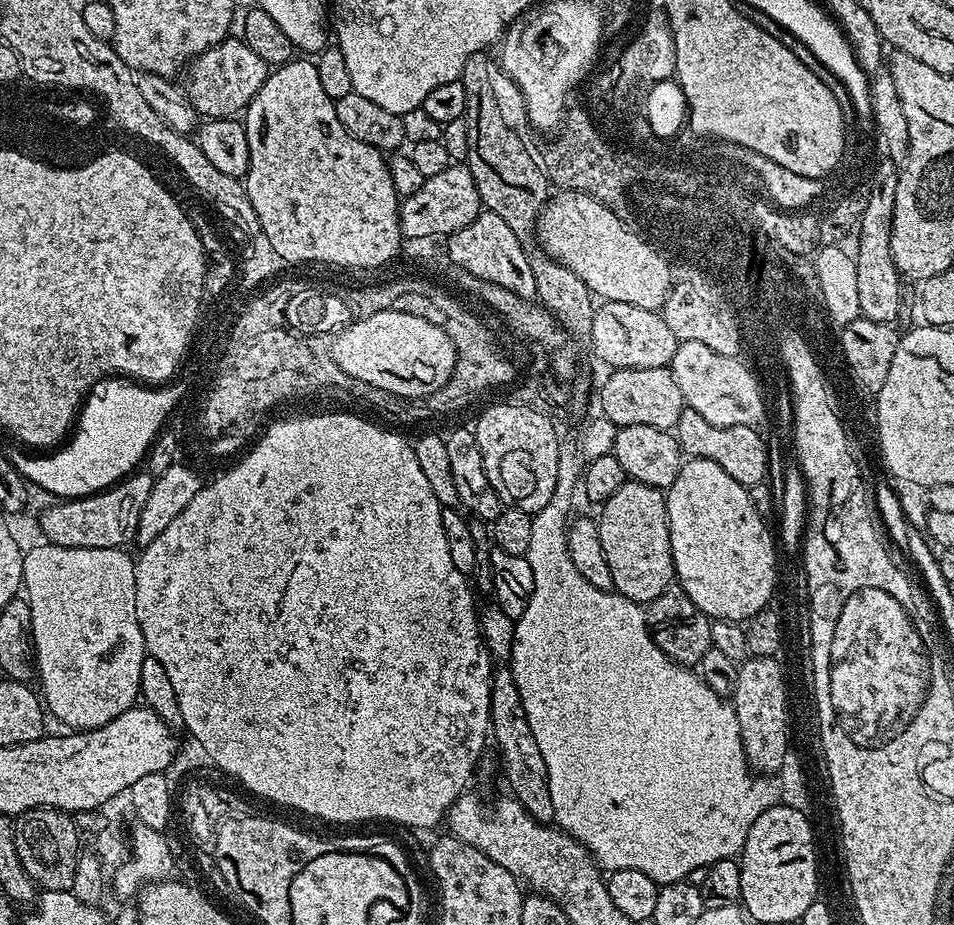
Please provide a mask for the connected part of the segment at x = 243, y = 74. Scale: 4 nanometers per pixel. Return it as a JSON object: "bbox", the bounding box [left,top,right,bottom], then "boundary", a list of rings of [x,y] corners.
{"bbox":[186,38,270,120],"boundary":[[[229,38],[208,48],[201,56],[191,61],[188,72],[186,93],[188,101],[201,117],[210,120],[226,120],[243,113],[248,103],[262,90],[270,66],[258,54],[244,44],[243,39]]]}

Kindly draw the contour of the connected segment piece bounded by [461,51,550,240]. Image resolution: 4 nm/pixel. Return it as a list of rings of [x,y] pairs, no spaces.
[[[487,51],[472,54],[461,76],[465,89],[478,90],[478,108],[470,106],[464,115],[469,127],[465,163],[475,178],[483,207],[505,219],[510,230],[526,240],[533,235],[540,211],[550,198],[550,181],[543,163],[530,152],[525,98],[515,81],[490,55]]]

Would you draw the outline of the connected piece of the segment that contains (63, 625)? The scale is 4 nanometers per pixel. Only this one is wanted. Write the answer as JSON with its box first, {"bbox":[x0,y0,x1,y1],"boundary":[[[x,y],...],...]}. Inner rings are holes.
{"bbox":[23,542,146,730],"boundary":[[[39,542],[24,552],[23,595],[32,611],[39,691],[47,711],[72,730],[106,726],[140,700],[142,662],[146,655],[136,613],[136,561],[124,548],[67,548]]]}

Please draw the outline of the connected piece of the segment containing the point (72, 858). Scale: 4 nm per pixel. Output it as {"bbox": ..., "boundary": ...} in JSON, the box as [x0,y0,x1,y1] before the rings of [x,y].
{"bbox":[14,808,82,892],"boundary":[[[31,808],[15,817],[14,827],[18,858],[32,881],[49,892],[71,889],[74,870],[82,854],[82,836],[75,826],[73,817],[69,813],[59,812],[57,808]]]}

